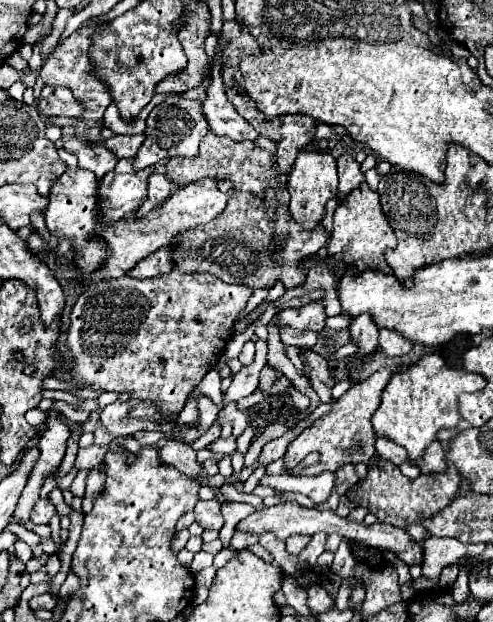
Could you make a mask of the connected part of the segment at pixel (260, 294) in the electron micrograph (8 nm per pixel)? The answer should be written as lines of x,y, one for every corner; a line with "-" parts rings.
257,289
247,302
245,309
239,314
235,324
253,311
268,295
269,289

